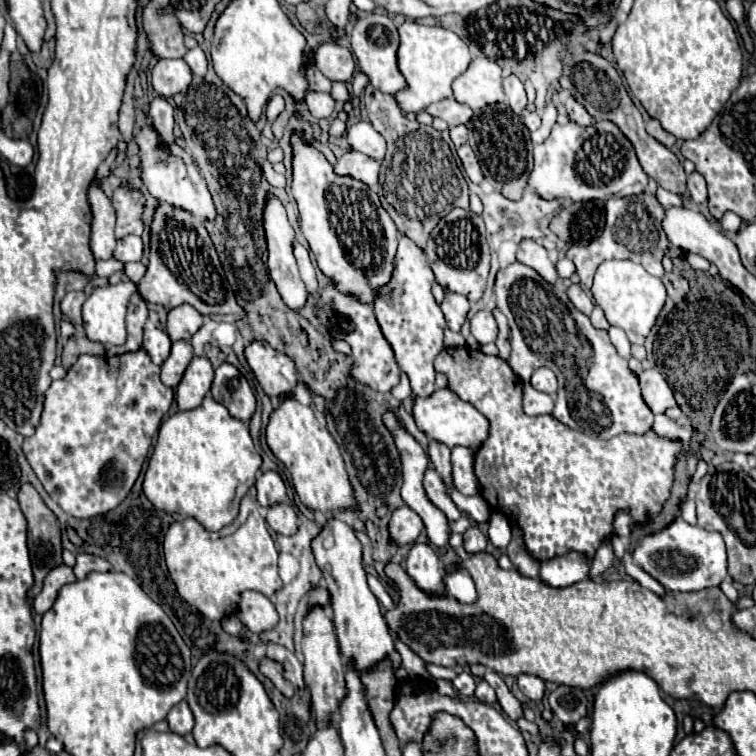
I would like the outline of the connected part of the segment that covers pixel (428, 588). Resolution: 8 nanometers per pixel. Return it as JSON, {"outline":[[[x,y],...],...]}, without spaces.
{"outline":[[[411,545],[407,557],[407,575],[415,581],[415,585],[431,597],[443,597],[447,593],[443,581],[443,567],[439,557],[431,545]]]}

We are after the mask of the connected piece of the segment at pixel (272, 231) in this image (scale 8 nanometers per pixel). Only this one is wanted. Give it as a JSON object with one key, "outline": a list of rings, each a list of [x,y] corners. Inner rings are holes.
{"outline":[[[269,195],[267,199],[267,207],[265,207],[265,233],[267,233],[267,247],[269,247],[269,275],[271,279],[275,281],[277,285],[277,291],[279,295],[283,297],[285,305],[293,311],[301,311],[305,301],[307,301],[307,289],[299,277],[299,269],[297,269],[297,261],[295,261],[295,255],[293,255],[293,243],[295,243],[295,231],[293,227],[289,225],[287,221],[287,215],[285,215],[285,209],[283,205],[279,203],[277,197]]]}

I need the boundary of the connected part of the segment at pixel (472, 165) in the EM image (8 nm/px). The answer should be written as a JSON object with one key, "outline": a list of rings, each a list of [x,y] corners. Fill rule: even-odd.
{"outline":[[[465,143],[465,145],[461,145],[461,147],[457,149],[457,153],[459,153],[461,161],[463,161],[463,167],[465,167],[465,171],[467,171],[469,179],[471,179],[473,183],[481,183],[483,173],[481,173],[481,167],[479,167],[479,161],[477,161],[477,157],[475,157],[473,149]]]}

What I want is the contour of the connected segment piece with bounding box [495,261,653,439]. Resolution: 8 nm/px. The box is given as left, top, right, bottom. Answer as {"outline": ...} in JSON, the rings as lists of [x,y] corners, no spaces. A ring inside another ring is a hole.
{"outline":[[[515,261],[515,263],[507,265],[505,269],[499,269],[499,273],[495,277],[495,297],[497,297],[499,311],[509,319],[509,327],[511,327],[509,341],[511,341],[513,351],[511,351],[511,359],[507,361],[509,367],[521,379],[529,379],[531,373],[543,365],[549,367],[551,371],[555,371],[561,393],[557,393],[555,409],[551,415],[559,423],[567,425],[569,429],[575,429],[575,431],[581,431],[585,435],[599,437],[599,439],[611,439],[619,433],[641,435],[651,429],[653,413],[643,403],[637,375],[627,367],[627,361],[617,353],[617,349],[609,341],[607,331],[595,329],[591,325],[589,317],[575,309],[575,305],[569,301],[567,293],[561,287],[549,285],[537,271]],[[591,393],[597,393],[605,407],[591,407]]]}

